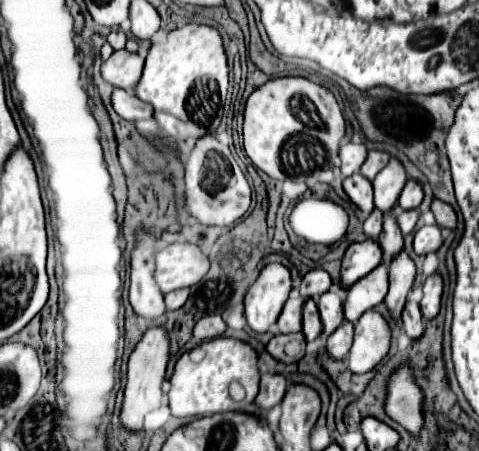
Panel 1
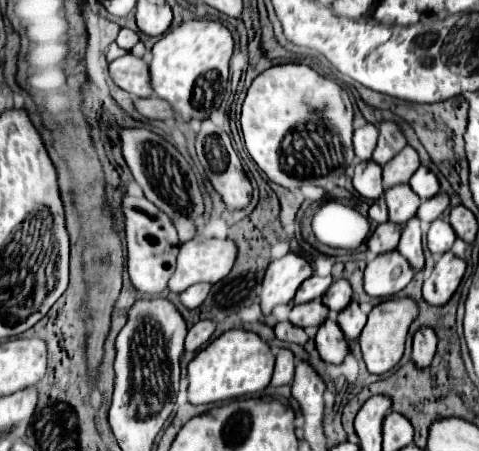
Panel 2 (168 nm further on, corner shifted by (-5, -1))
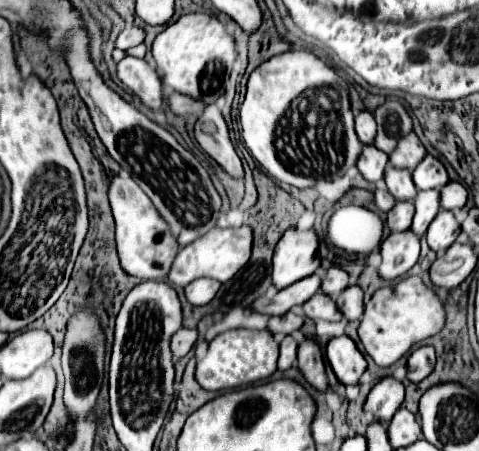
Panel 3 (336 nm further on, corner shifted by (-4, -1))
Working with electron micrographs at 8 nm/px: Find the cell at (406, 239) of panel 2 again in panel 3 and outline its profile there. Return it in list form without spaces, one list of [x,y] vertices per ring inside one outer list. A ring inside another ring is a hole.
[[[438,190],[418,192],[418,196],[414,200],[414,206],[416,206],[416,214],[414,214],[410,230],[416,236],[424,236],[428,224],[434,220],[434,216],[440,210],[440,192]]]

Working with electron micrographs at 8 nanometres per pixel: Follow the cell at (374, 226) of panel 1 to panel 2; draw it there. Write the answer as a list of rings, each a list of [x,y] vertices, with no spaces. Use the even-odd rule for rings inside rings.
[[[377,198],[377,202],[373,202],[373,206],[369,208],[369,218],[383,224],[387,220],[387,204],[385,204],[385,198]]]

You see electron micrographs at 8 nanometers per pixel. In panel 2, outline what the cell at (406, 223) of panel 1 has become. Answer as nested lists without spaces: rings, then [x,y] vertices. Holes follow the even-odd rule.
[[[439,192],[437,196],[421,202],[421,206],[419,206],[419,210],[417,210],[417,216],[421,218],[423,224],[431,224],[435,218],[439,218],[439,216],[449,208],[449,204],[451,204],[449,194]]]

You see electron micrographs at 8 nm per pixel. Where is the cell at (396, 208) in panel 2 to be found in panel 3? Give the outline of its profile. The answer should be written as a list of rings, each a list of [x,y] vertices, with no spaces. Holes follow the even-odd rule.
[[[392,166],[386,168],[384,174],[388,192],[398,200],[398,202],[412,202],[418,194],[414,182],[412,182],[412,174],[408,170],[392,170]]]

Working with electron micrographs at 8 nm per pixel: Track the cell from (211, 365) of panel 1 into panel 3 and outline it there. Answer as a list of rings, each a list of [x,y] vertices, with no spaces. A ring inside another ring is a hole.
[[[236,328],[218,334],[210,344],[204,360],[196,364],[196,382],[210,392],[242,388],[260,380],[266,380],[274,374],[278,360],[278,344],[268,330],[248,330]]]

